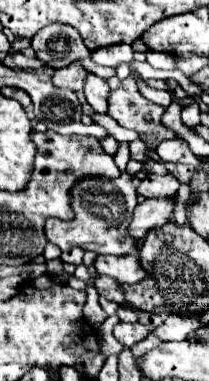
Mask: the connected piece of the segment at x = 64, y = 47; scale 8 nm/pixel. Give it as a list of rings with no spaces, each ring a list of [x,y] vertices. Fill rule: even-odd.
[[[63,23],[47,25],[45,29],[41,29],[31,39],[31,47],[35,51],[35,57],[43,65],[65,67],[91,57],[91,53],[87,53],[87,47],[83,45],[83,39],[79,39],[79,33],[71,29],[71,25]]]

